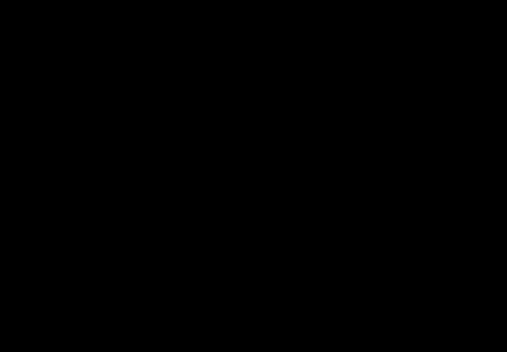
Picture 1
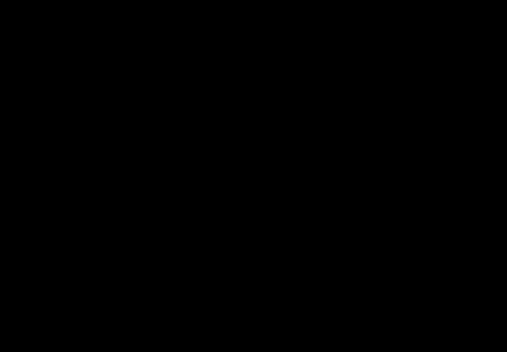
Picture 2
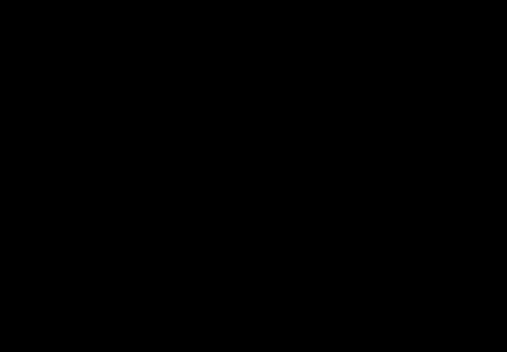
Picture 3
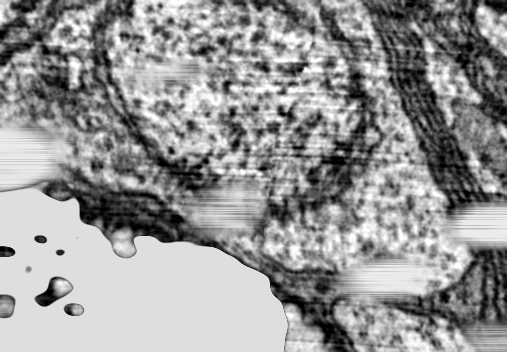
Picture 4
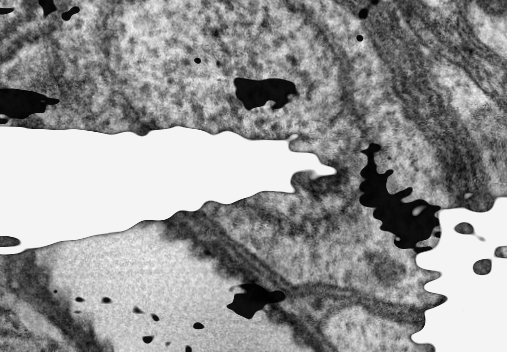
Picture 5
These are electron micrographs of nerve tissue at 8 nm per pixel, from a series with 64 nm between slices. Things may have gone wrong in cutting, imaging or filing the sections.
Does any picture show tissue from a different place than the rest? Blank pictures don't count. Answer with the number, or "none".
none

